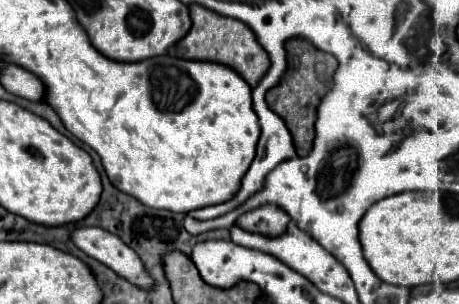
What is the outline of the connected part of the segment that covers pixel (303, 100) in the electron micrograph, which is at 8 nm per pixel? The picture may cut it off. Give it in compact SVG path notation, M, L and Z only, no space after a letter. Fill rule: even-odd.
M304 38L288 40L286 50L288 50L288 70L286 70L282 82L266 94L266 102L276 114L282 116L288 130L292 130L292 138L294 138L298 156L306 156L312 150L312 142L316 136L314 124L316 124L318 104L326 96L326 92L332 88L332 76L336 72L338 62L332 54L320 52L318 48L312 46L312 42L308 42ZM306 104L308 104L308 118L306 118Z

